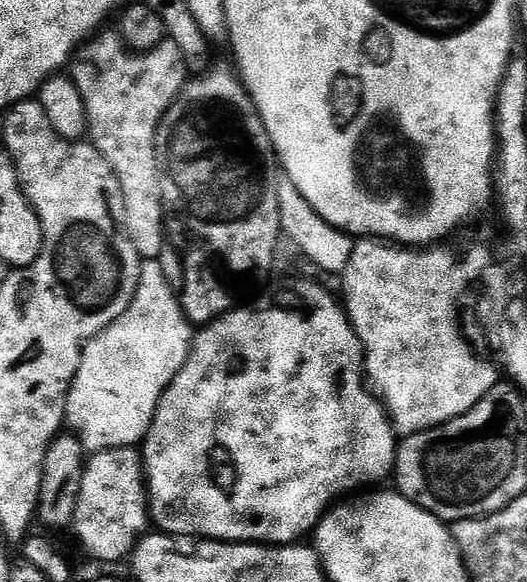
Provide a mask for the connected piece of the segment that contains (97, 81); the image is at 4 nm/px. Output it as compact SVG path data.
M98 32L85 44L78 47L68 66L68 76L76 84L80 92L80 100L84 102L86 113L86 129L89 141L108 160L118 181L117 193L122 194L122 210L120 206L120 222L124 227L124 234L134 241L138 250L150 250L154 246L154 233L159 233L163 225L162 204L158 201L158 191L154 184L154 144L152 131L154 130L162 113L170 106L170 101L181 90L183 82L187 81L187 67L184 65L182 53L176 44L163 40L156 48L143 54L136 54L122 45L117 33L102 34Z

